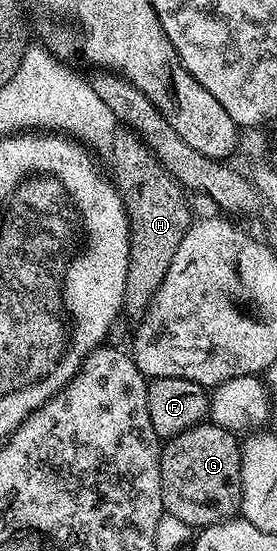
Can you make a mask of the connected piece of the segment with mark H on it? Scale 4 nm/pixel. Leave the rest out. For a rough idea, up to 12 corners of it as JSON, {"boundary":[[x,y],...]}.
{"boundary":[[118,126],[111,178],[131,225],[123,312],[145,318],[183,234],[186,189]]}

